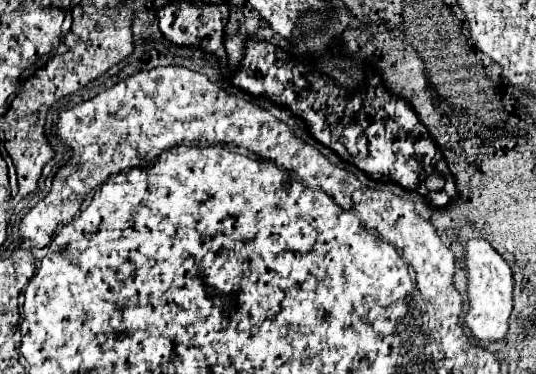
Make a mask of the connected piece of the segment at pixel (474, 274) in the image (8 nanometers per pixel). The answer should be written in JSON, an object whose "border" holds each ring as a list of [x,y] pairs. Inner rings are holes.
{"border":[[[471,239],[467,243],[467,291],[471,309],[465,317],[467,327],[479,341],[501,341],[509,329],[509,315],[513,309],[513,271],[505,259],[485,241]]]}

